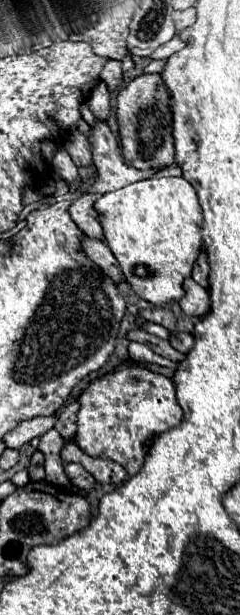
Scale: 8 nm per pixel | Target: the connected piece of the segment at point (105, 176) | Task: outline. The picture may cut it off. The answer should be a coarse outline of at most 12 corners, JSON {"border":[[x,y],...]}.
{"border":[[103,121],[89,137],[97,177],[85,193],[109,193],[161,169],[125,163],[119,139]]}

